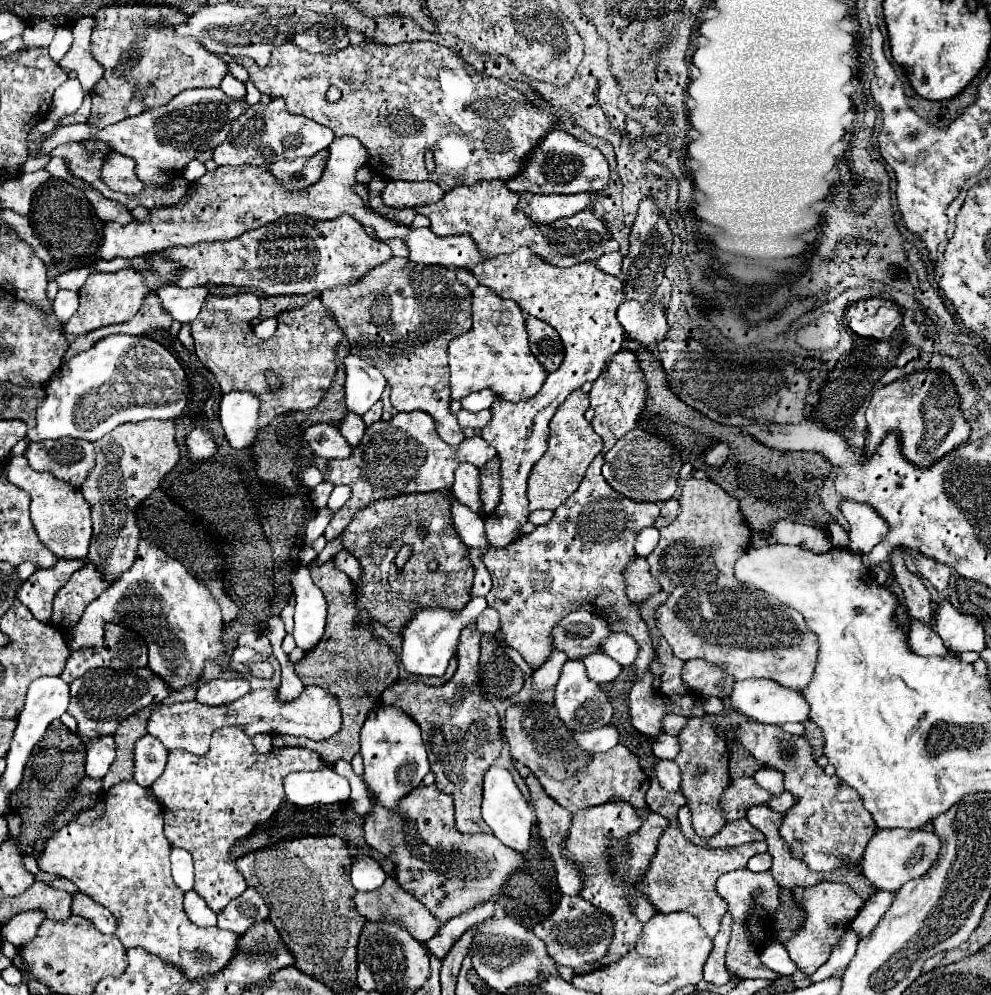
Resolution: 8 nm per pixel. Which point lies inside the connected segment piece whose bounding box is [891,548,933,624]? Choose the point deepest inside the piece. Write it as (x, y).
(917, 600)

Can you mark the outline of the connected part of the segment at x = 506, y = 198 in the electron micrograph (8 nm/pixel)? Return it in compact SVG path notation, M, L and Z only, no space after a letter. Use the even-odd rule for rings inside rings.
M483 180L471 186L455 186L445 192L445 196L431 206L417 206L417 212L431 220L431 230L437 236L447 234L471 234L477 242L479 252L485 256L495 256L501 252L515 252L521 246L535 250L543 260L555 266L575 266L579 262L601 258L605 252L605 242L611 238L609 226L603 218L597 218L591 210L573 214L571 218L555 220L553 224L533 224L525 214L517 212L515 206L519 194L507 190L507 184L501 180Z

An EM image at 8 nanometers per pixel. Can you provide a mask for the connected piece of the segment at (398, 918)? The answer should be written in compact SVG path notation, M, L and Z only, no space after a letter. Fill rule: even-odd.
M387 878L385 884L379 890L373 892L357 892L355 894L355 904L361 916L365 916L371 922L391 922L391 924L399 924L403 926L417 942L425 944L427 940L431 940L435 934L439 934L441 930L441 922L433 918L433 914L421 906L419 900L415 900L411 894L407 894L393 878Z

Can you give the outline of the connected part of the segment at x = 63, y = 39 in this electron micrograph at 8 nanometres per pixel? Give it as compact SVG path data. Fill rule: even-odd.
M65 24L65 26L57 26L57 30L55 30L55 38L53 38L51 46L49 46L49 54L51 54L51 58L53 58L55 62L59 62L59 60L67 54L67 50L71 48L71 44L73 44L73 28L71 28L69 24Z

